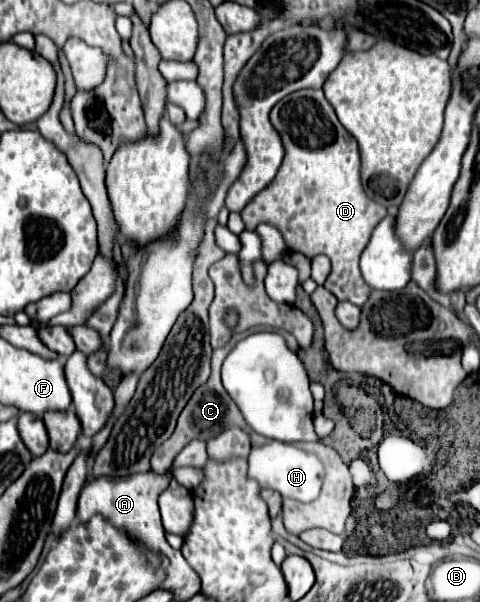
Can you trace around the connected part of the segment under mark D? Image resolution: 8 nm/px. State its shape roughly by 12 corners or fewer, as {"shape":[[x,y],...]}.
{"shape":[[321,90],[273,106],[285,156],[239,212],[363,306],[359,256],[387,210]]}

